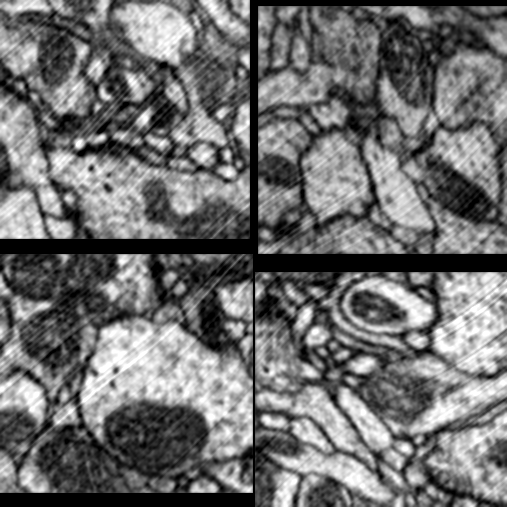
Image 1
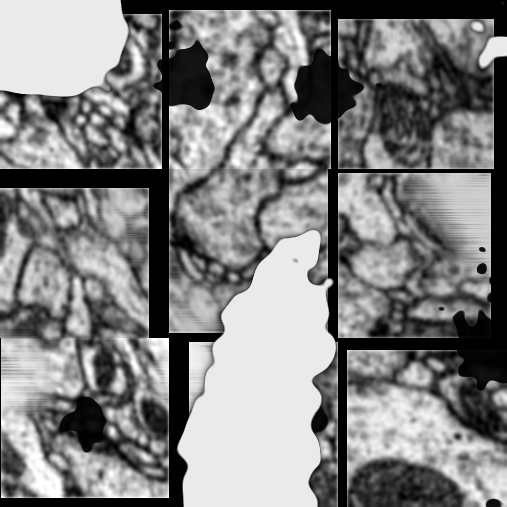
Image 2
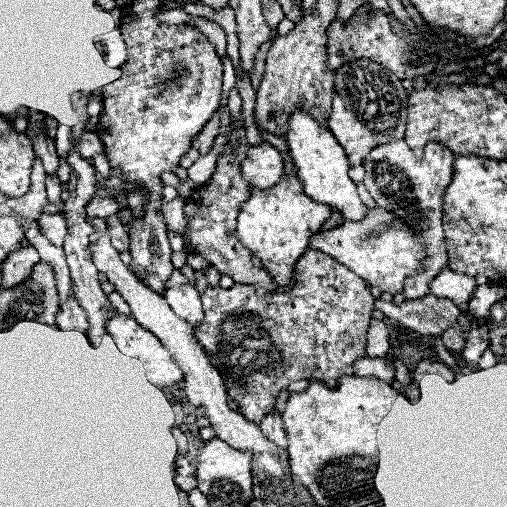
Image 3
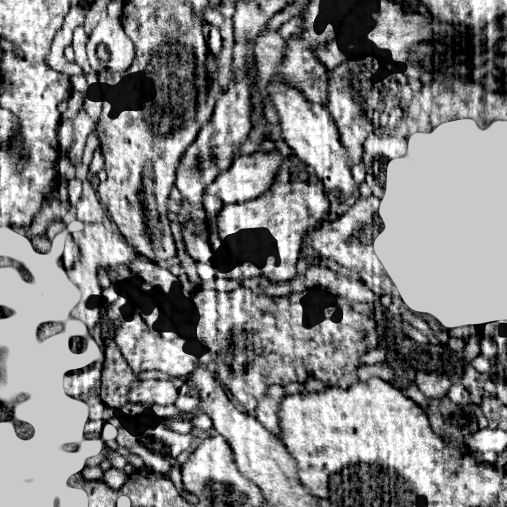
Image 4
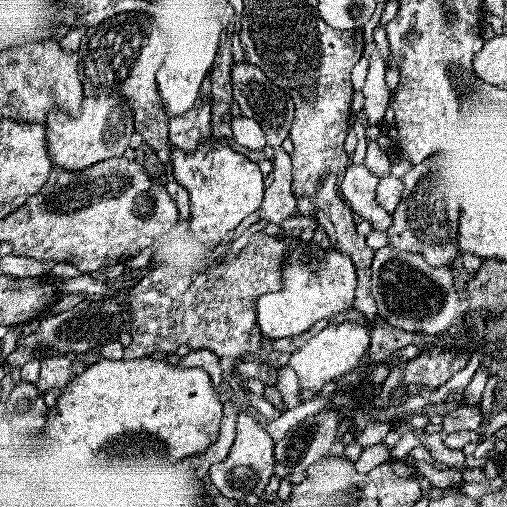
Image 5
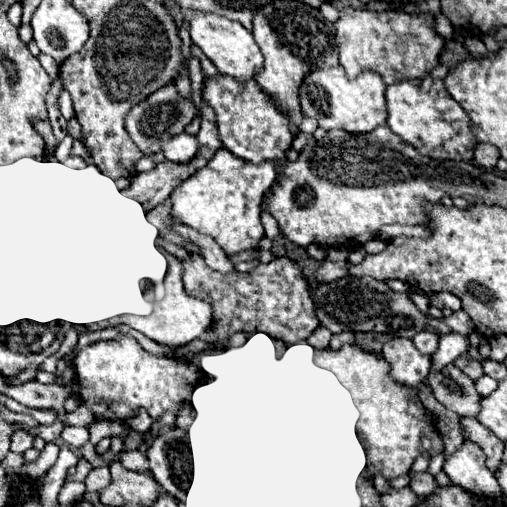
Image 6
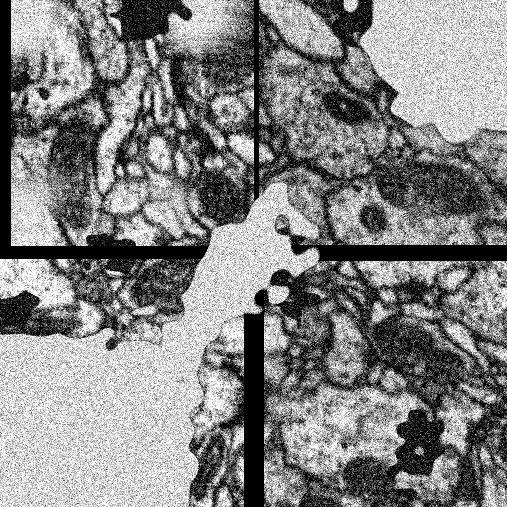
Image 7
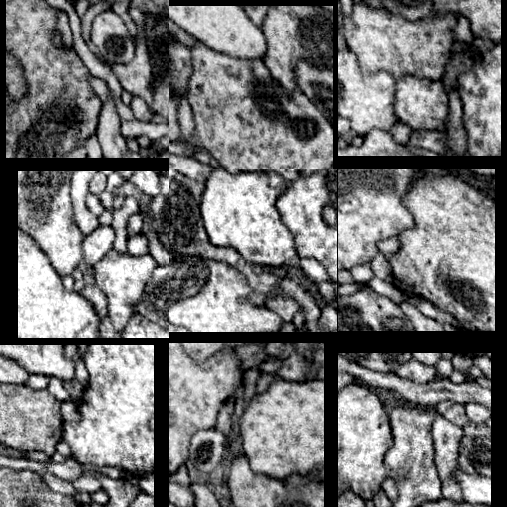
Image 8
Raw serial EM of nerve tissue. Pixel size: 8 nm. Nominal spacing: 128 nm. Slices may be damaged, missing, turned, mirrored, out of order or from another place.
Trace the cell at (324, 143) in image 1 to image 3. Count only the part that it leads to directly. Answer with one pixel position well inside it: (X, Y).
(276, 224)

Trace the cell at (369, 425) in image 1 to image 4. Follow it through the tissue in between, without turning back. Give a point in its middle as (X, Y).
(159, 277)

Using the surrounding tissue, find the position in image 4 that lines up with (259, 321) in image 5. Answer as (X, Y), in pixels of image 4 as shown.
(216, 356)

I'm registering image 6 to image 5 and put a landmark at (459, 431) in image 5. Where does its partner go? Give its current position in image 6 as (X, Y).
(13, 460)

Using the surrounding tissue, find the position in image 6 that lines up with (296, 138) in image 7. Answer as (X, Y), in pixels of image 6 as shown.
(214, 132)

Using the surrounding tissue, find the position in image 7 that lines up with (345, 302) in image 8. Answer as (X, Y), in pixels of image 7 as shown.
(394, 323)

